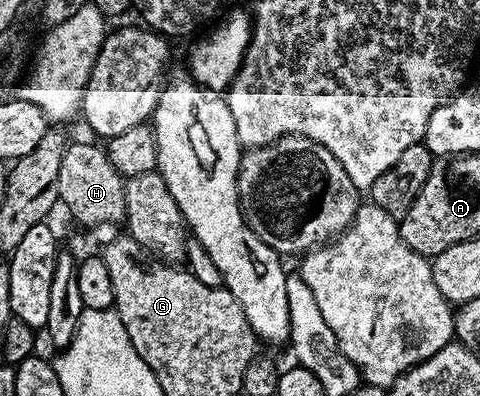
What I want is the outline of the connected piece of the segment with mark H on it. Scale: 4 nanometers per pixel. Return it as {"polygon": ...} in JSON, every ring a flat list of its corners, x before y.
{"polygon":[[68,142,65,153,61,157,61,173,57,176,59,186,59,203,67,206,67,211,83,227,107,227,110,223,122,224,126,220,125,213,125,179,113,169,106,150,102,146,94,147,91,143]]}

